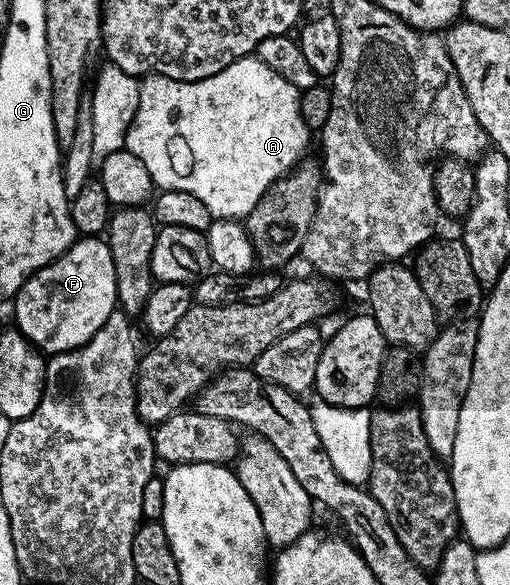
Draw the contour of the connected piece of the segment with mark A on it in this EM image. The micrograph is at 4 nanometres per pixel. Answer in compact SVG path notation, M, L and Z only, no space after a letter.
M251 54L232 62L226 69L220 70L218 74L212 74L211 77L204 78L202 81L174 81L158 75L145 77L139 86L139 106L136 107L135 118L126 131L124 148L125 151L136 154L136 158L140 158L140 162L144 162L155 189L184 190L184 194L192 194L193 197L200 198L200 202L204 202L204 206L208 206L211 217L232 220L249 216L251 210L256 206L256 202L260 202L260 198L268 191L270 185L281 180L307 155L306 143L309 142L310 136L312 136L311 129L302 123L298 88L258 59L257 55Z

